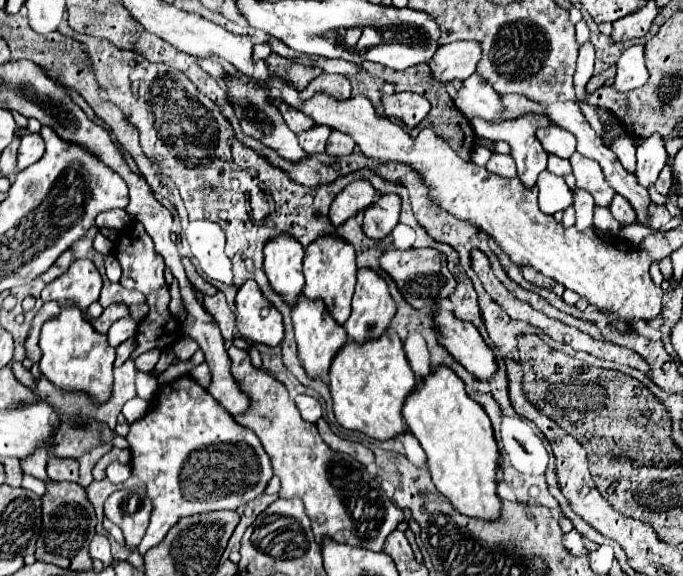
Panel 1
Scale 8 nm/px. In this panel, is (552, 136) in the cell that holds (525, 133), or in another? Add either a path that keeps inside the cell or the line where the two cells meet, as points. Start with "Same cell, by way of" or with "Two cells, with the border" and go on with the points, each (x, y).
Two cells, with the border (548, 154), (547, 151), (545, 151), (543, 145), (541, 145), (541, 141), (539, 141), (536, 132), (540, 128), (546, 129), (547, 127), (558, 126)

